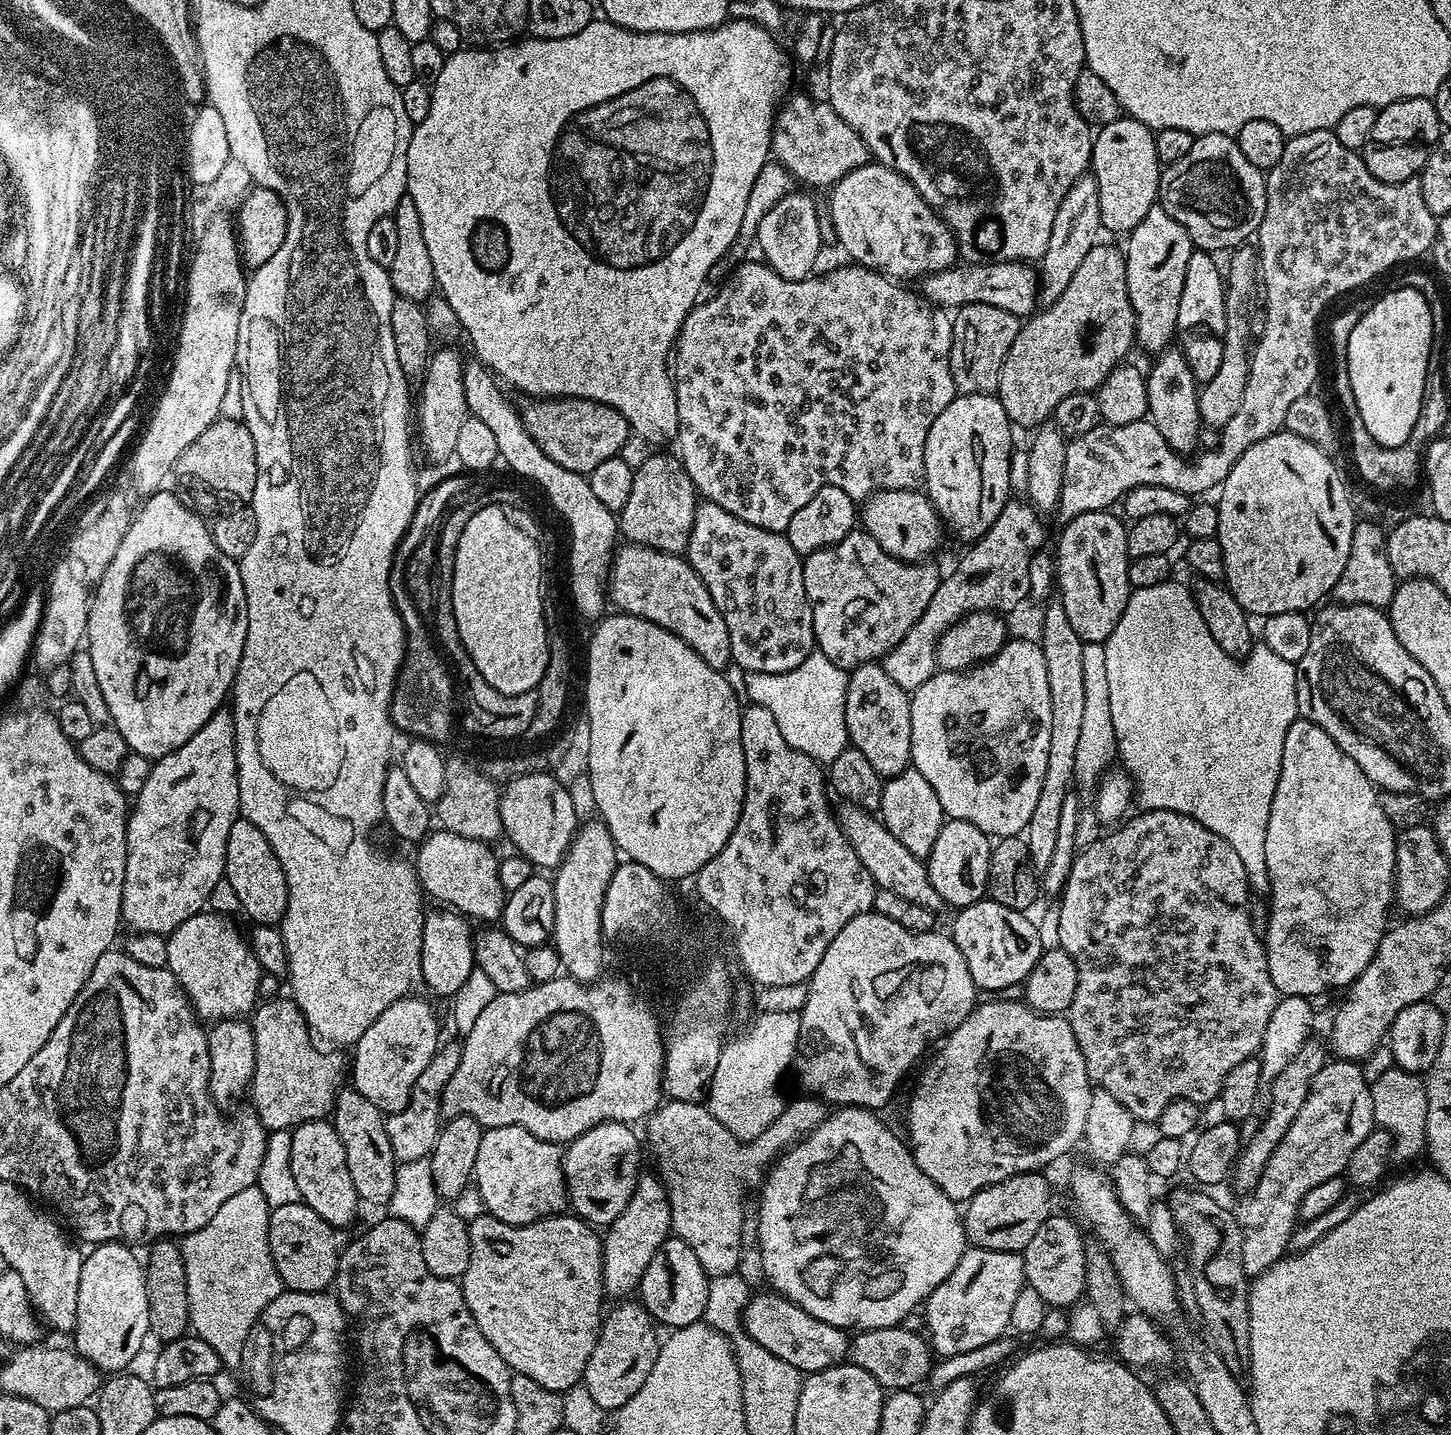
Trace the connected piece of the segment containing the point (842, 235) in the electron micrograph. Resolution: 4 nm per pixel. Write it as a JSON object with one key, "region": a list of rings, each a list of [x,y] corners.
{"region":[[[875,162],[863,164],[858,170],[850,170],[850,174],[846,174],[846,178],[842,178],[837,184],[833,184],[827,196],[828,216],[832,219],[833,230],[836,231],[836,240],[844,247],[844,252],[848,255],[845,257],[847,257],[849,261],[862,264],[870,270],[880,272],[883,276],[895,278],[900,282],[912,282],[908,280],[914,279],[915,276],[917,276],[917,278],[923,278],[935,272],[941,272],[942,270],[953,267],[953,265],[957,263],[958,249],[956,246],[956,237],[953,236],[951,230],[948,229],[947,222],[941,218],[936,209],[931,208],[931,206],[920,197],[918,190],[914,190],[914,186],[911,182],[908,181],[902,173],[894,171],[893,168],[888,168],[885,164]]]}

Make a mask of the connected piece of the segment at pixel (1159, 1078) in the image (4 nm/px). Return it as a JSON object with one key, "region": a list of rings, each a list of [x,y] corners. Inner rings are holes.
{"region":[[[1144,810],[1133,820],[1125,822],[1112,833],[1101,835],[1092,844],[1085,844],[1076,852],[1068,881],[1058,898],[1058,935],[1060,947],[1074,958],[1078,970],[1078,990],[1074,990],[1074,1002],[1070,1002],[1066,1019],[1078,1038],[1082,1058],[1086,1062],[1089,1081],[1096,1088],[1106,1090],[1130,1110],[1133,1120],[1159,1121],[1162,1110],[1170,1106],[1172,1100],[1189,1100],[1198,1106],[1205,1106],[1219,1097],[1226,1074],[1238,1066],[1238,1062],[1253,1059],[1263,1046],[1266,1026],[1278,1001],[1278,993],[1270,978],[1268,959],[1264,953],[1261,933],[1254,930],[1248,913],[1250,889],[1246,866],[1230,847],[1226,838],[1218,838],[1214,830],[1206,830],[1194,818],[1178,814],[1174,810]]]}

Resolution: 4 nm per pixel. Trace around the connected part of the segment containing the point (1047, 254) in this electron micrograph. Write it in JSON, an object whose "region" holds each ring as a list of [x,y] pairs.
{"region":[[[1085,174],[1072,183],[1066,198],[1062,198],[1062,206],[1058,206],[1058,214],[1054,216],[1054,230],[1050,230],[1050,242],[1038,261],[1038,300],[1041,305],[1047,306],[1062,298],[1062,290],[1066,290],[1074,278],[1074,270],[1082,266],[1082,258],[1086,258],[1101,239],[1100,232],[1098,182],[1095,176]]]}

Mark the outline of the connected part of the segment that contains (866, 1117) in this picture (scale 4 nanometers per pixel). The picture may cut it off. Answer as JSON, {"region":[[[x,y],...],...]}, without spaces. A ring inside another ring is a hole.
{"region":[[[837,1107],[809,1136],[776,1157],[776,1161],[767,1169],[764,1183],[758,1189],[760,1209],[756,1212],[756,1240],[760,1243],[760,1268],[768,1279],[767,1287],[773,1292],[779,1292],[790,1302],[802,1306],[806,1314],[845,1330],[895,1328],[903,1325],[907,1321],[904,1319],[915,1308],[917,1311],[929,1294],[942,1286],[942,1282],[946,1282],[950,1274],[954,1274],[954,1266],[958,1266],[966,1251],[964,1218],[957,1201],[942,1194],[938,1185],[930,1182],[926,1174],[922,1174],[922,1170],[914,1162],[911,1147],[901,1137],[900,1141],[876,1116],[879,1115],[871,1108]]]}

